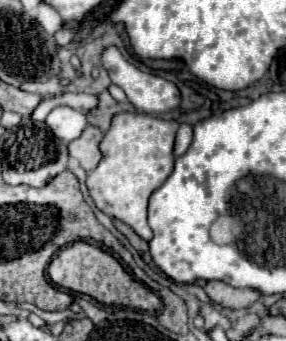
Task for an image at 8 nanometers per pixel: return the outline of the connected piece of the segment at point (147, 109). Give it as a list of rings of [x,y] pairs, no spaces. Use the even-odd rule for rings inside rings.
[[[112,46],[102,54],[104,68],[110,80],[120,86],[128,100],[144,114],[162,114],[180,104],[180,90],[166,78],[146,74],[132,66],[124,56]]]

